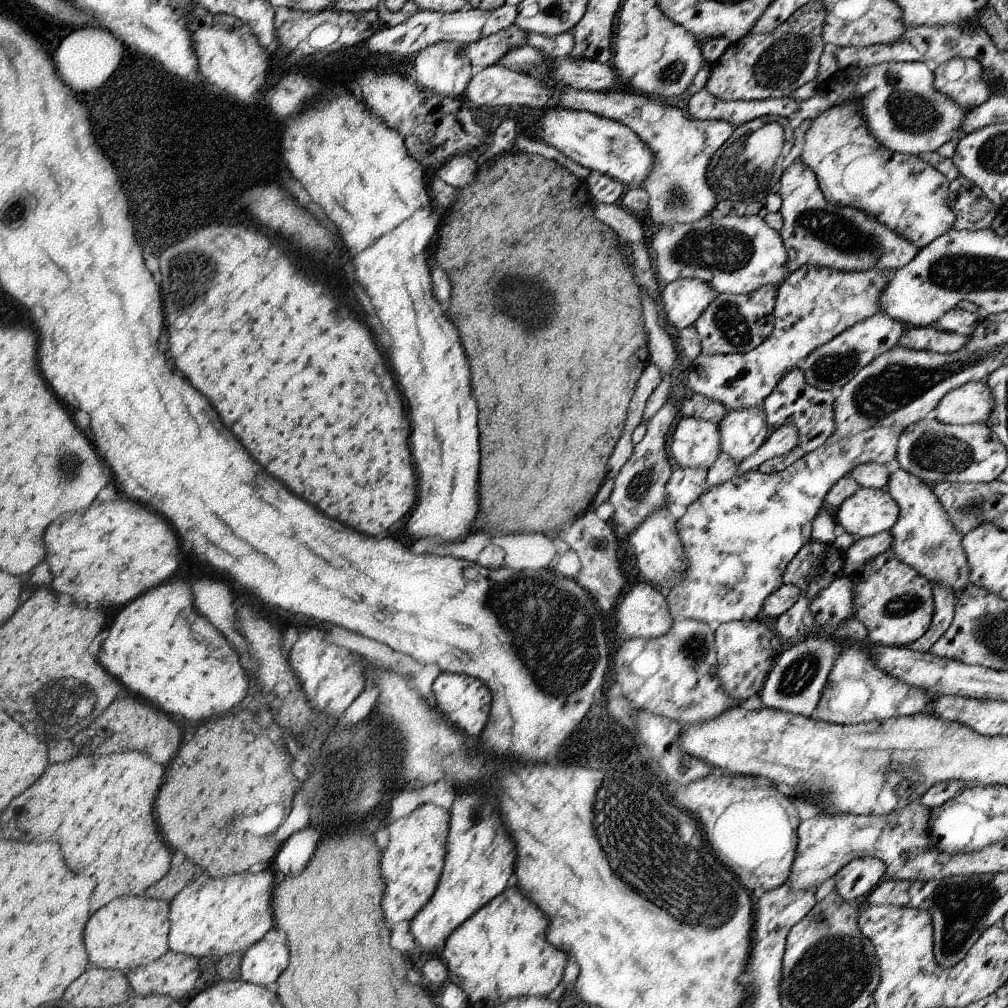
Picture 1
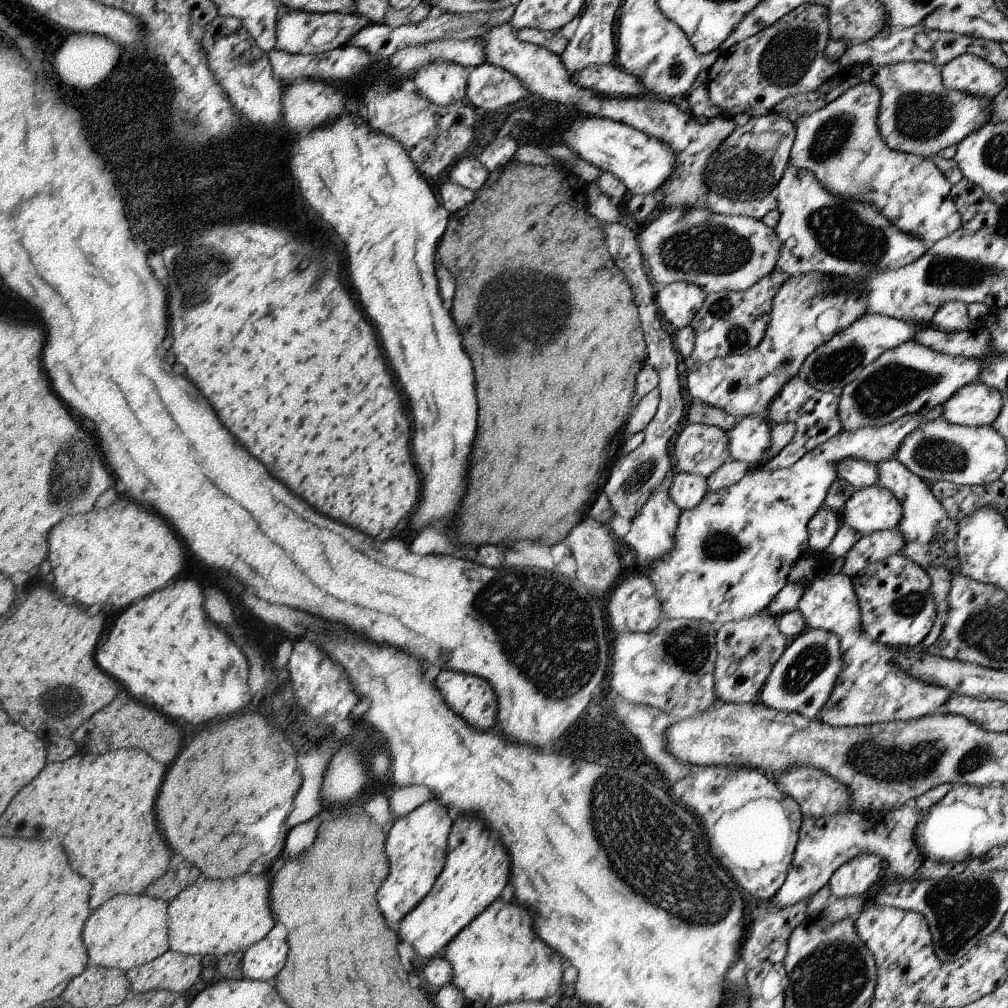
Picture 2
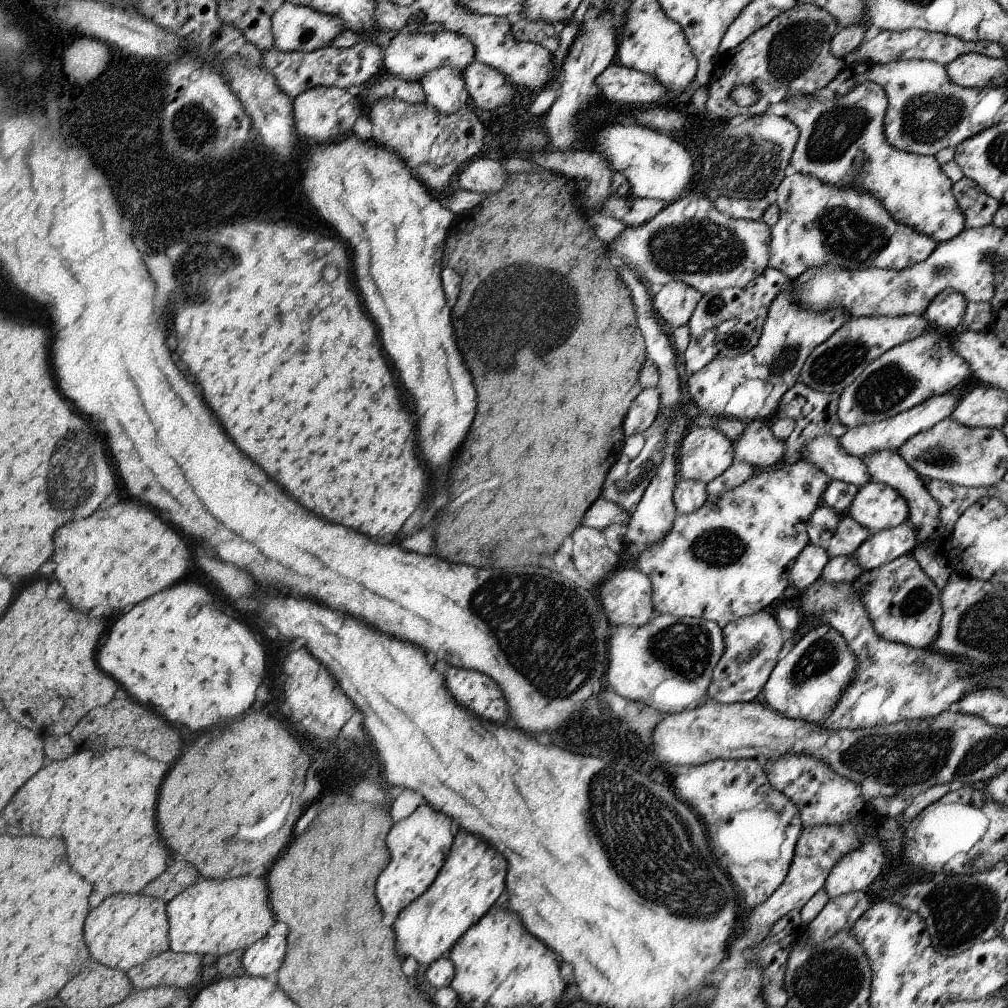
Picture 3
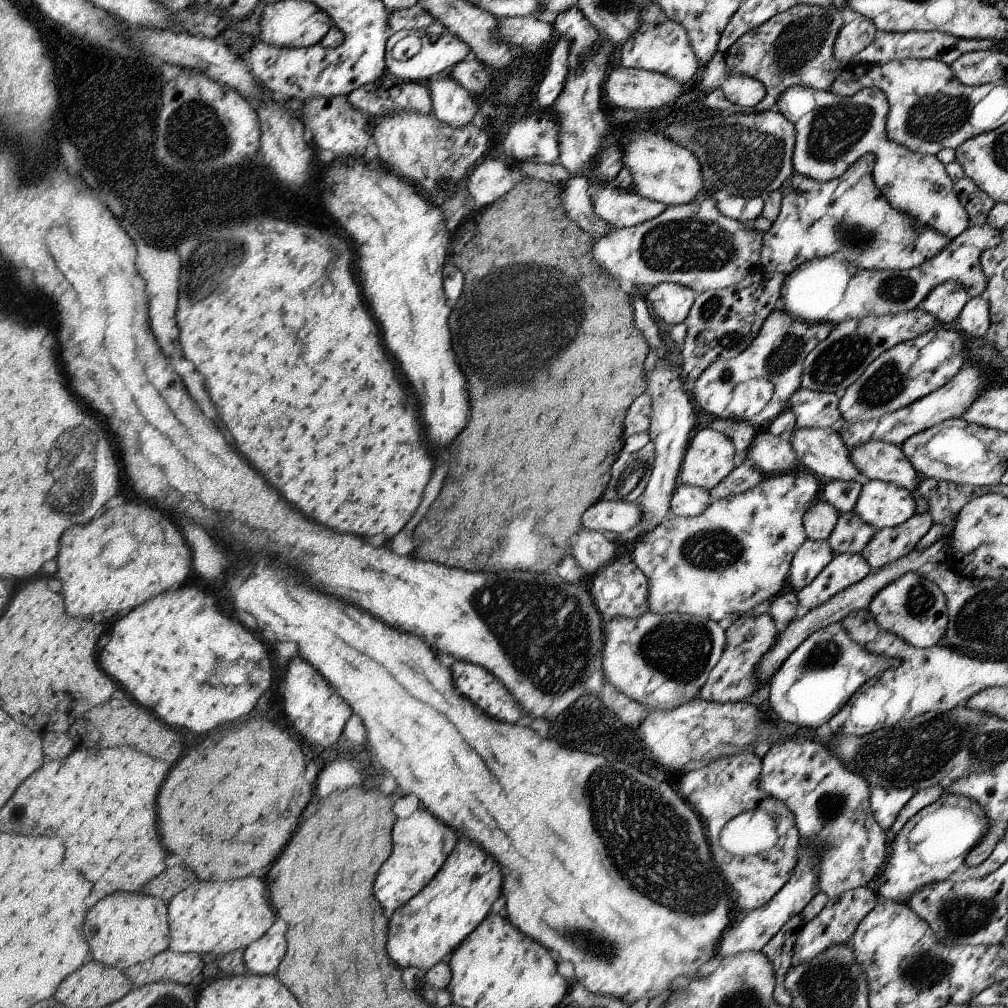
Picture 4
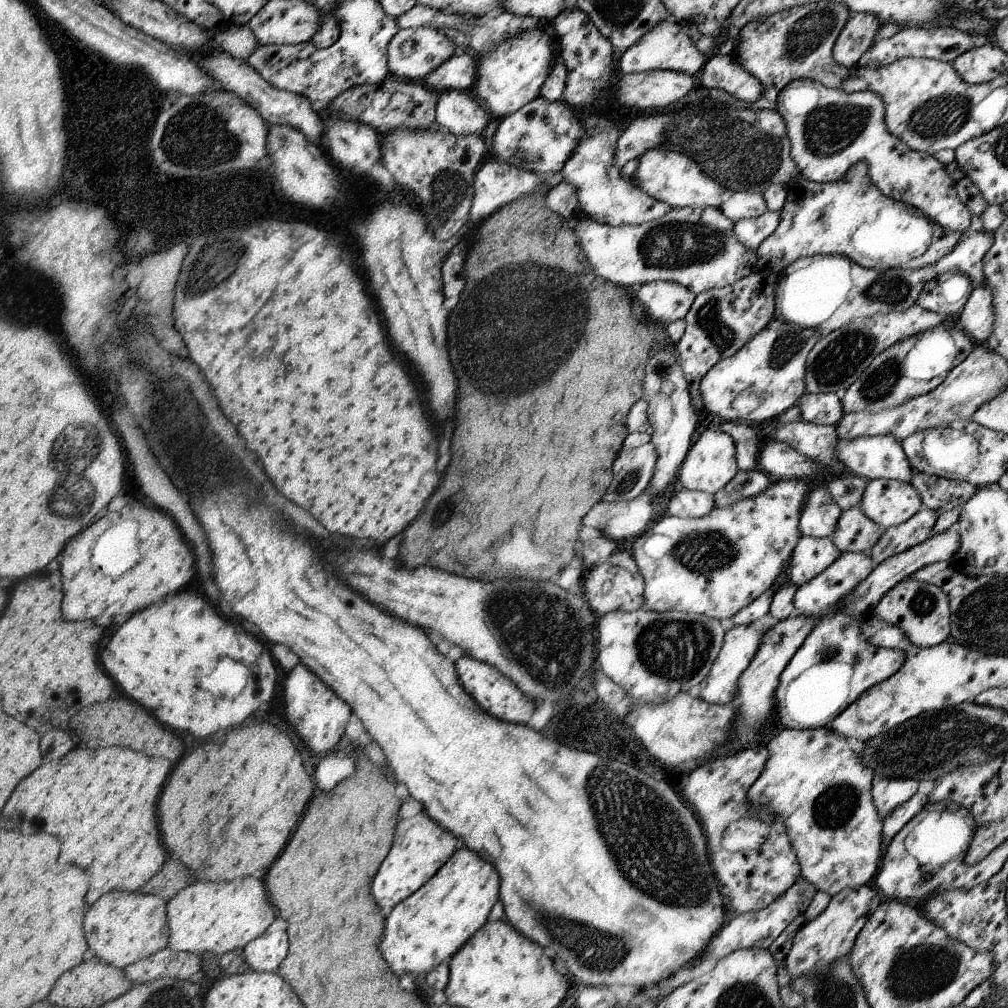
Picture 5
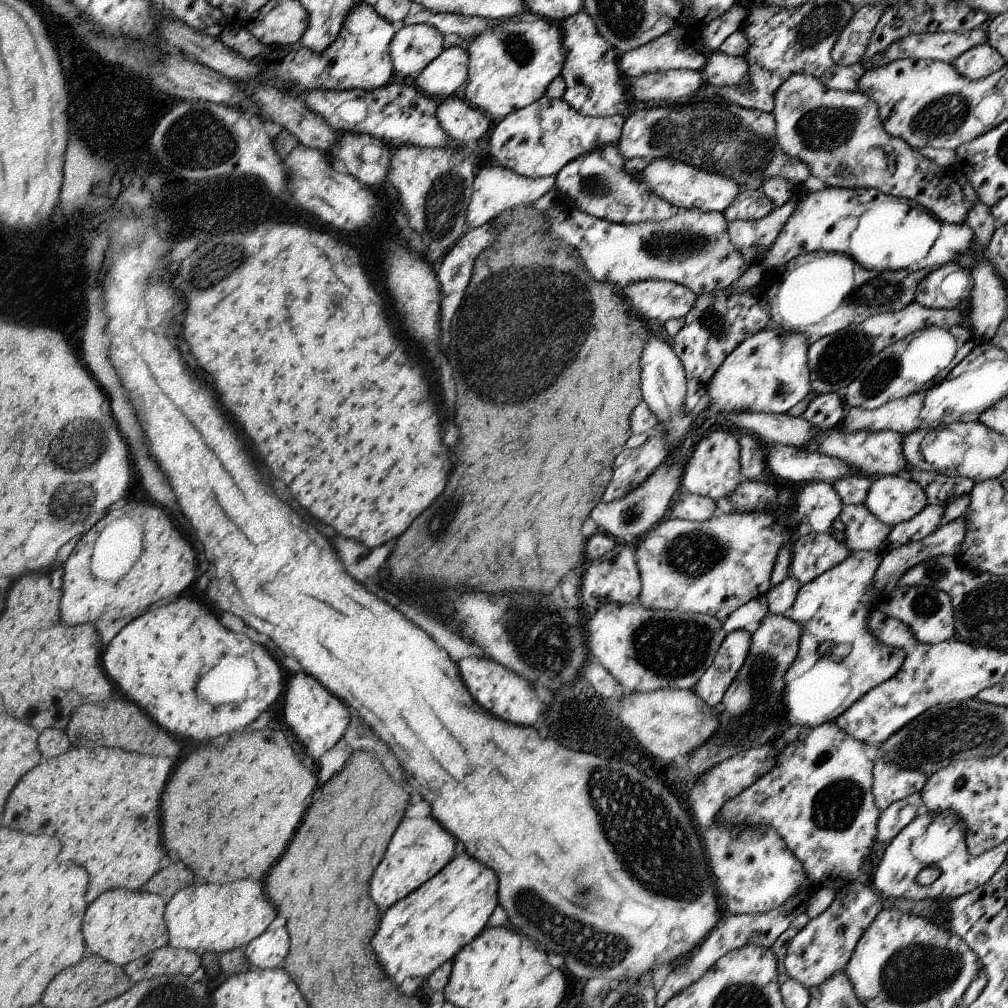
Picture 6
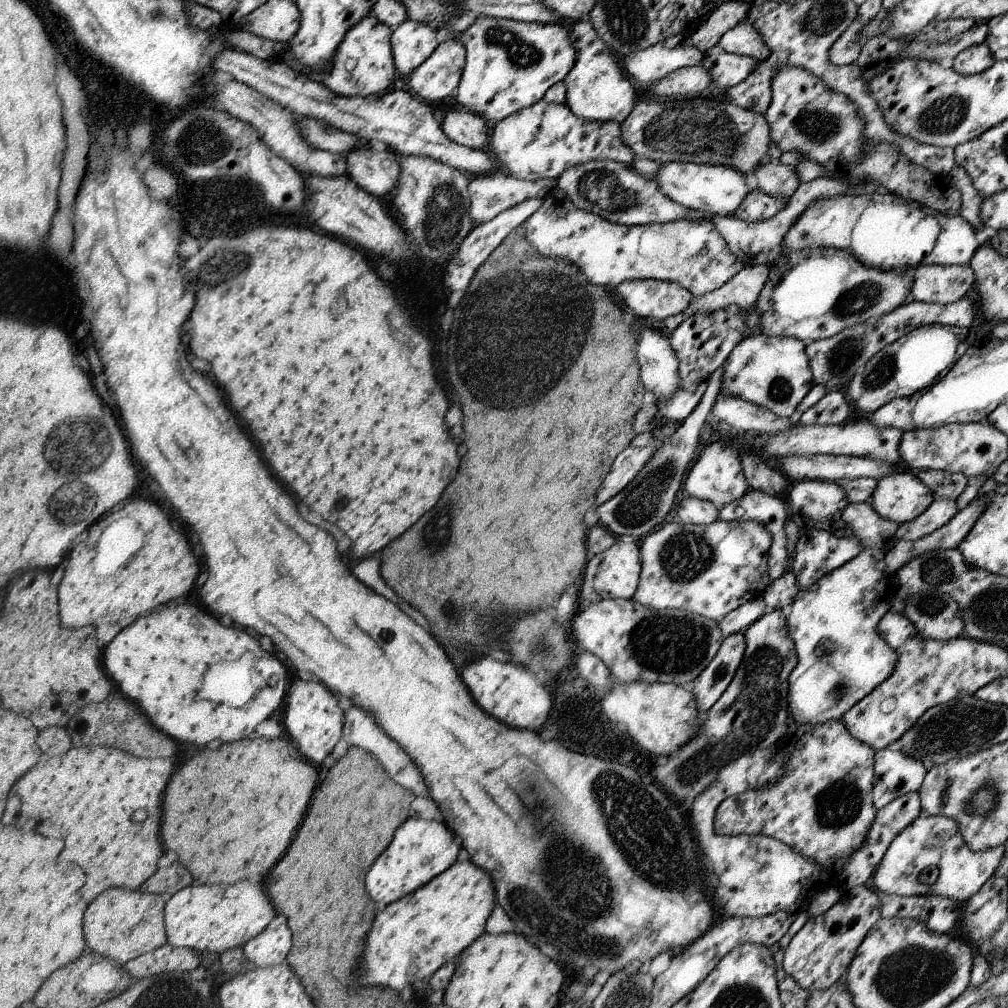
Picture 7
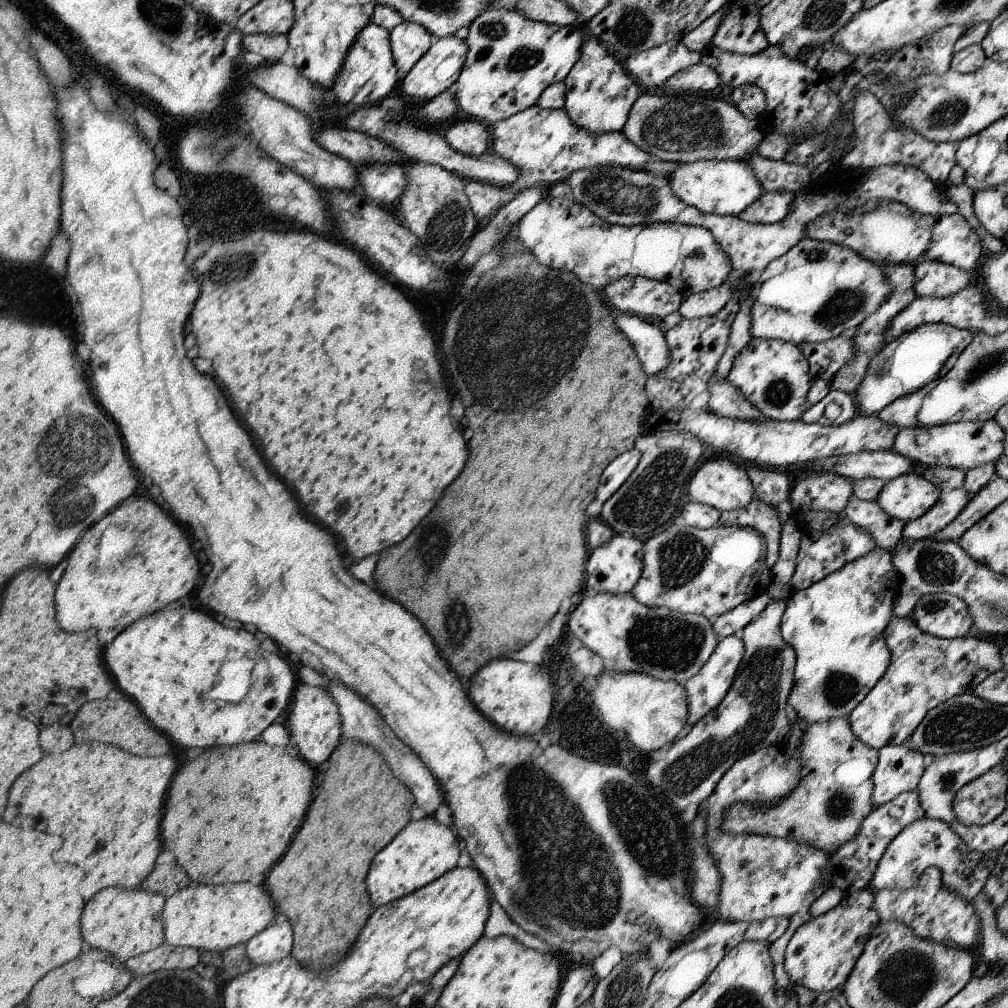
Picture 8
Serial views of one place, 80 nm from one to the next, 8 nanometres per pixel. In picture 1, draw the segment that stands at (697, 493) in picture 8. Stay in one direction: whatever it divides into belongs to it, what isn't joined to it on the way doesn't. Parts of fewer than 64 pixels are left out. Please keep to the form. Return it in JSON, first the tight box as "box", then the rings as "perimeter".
{"box":[670,417,722,468],"perimeter":[[[683,417],[678,430],[672,434],[670,457],[676,467],[706,468],[714,466],[722,454],[721,428],[712,421],[702,418]]]}

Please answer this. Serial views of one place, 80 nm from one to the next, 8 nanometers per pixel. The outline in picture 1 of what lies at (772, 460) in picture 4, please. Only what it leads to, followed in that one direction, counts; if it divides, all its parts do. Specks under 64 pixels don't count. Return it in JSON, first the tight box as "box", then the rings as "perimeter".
{"box":[718,406,772,463],"perimeter":[[[762,406],[728,411],[718,426],[721,428],[722,453],[728,454],[736,463],[752,456],[772,432]]]}

